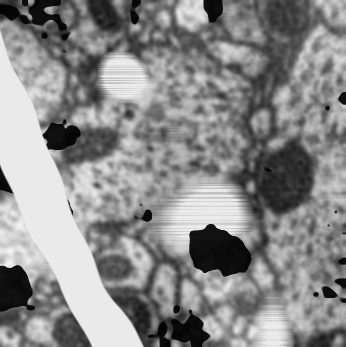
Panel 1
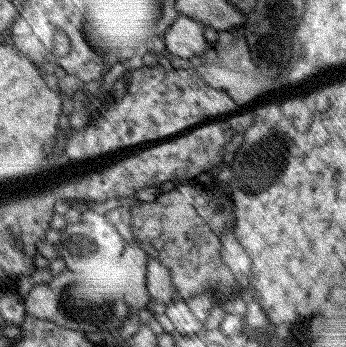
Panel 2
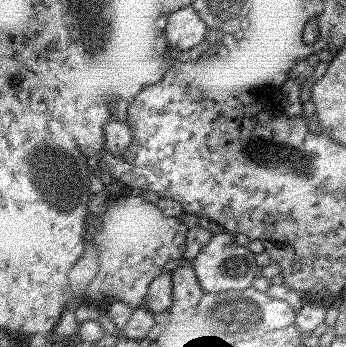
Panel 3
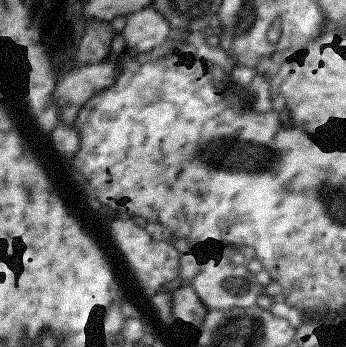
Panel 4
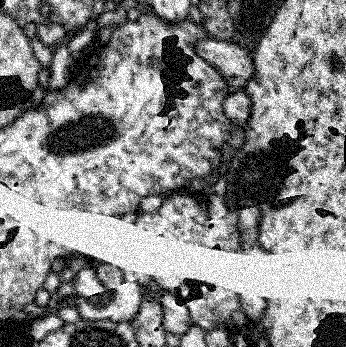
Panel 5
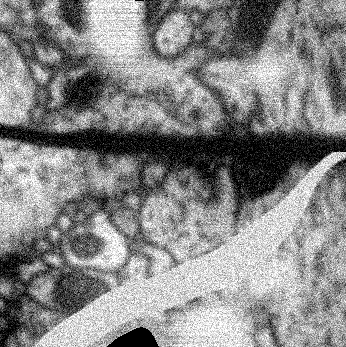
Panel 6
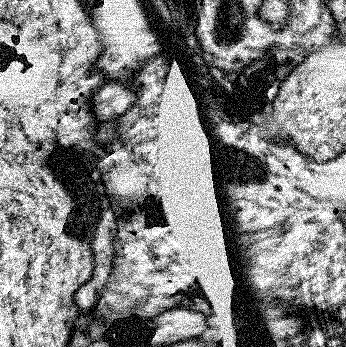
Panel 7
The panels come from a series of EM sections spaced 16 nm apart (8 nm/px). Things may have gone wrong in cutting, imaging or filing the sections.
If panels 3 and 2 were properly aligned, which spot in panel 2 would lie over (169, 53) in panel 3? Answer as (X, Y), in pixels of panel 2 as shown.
(201, 62)

